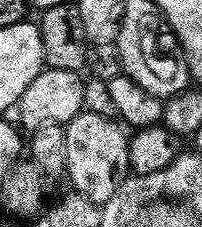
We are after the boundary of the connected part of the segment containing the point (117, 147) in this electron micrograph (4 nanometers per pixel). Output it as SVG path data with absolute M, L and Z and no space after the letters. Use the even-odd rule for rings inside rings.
M84 110L79 117L75 117L75 121L64 124L64 129L67 137L67 179L73 182L72 190L92 203L109 203L131 175L130 136L126 128L116 118L108 119Z

